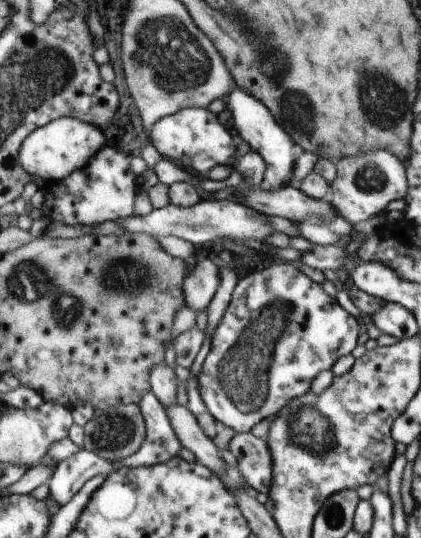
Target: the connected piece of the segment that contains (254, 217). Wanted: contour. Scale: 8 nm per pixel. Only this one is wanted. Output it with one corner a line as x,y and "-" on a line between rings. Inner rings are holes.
203,199
198,205
192,207
170,204
164,209
153,210
151,214
145,216
136,214
130,219
123,219
119,222
126,227
128,234
152,234
157,238
174,235
194,245
204,245
204,243
225,237
234,239
236,242
264,242
277,232
265,213
258,213
252,207
230,199
221,201

